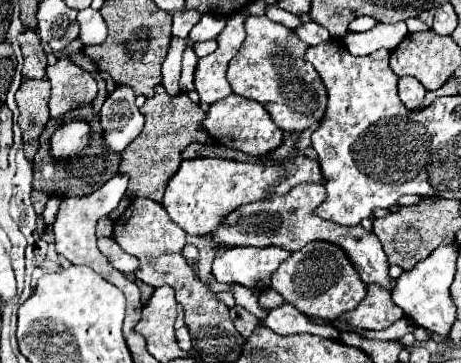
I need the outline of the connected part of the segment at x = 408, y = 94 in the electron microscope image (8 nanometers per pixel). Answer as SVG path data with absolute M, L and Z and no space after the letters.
M401 77L399 79L399 97L407 109L419 109L427 89L415 77Z

